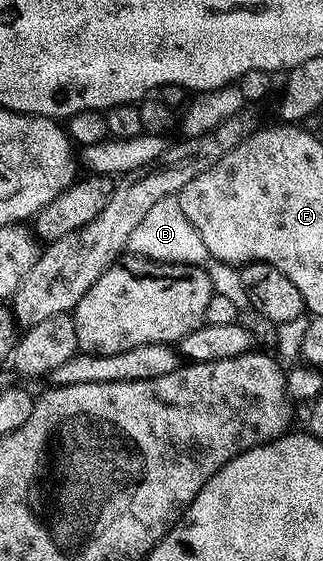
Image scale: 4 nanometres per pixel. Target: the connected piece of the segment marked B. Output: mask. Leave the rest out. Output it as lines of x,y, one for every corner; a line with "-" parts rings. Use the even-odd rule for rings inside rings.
179,196
163,197
142,215
142,223
134,227
128,240
128,249
137,257
147,257
150,261
162,261
169,265
199,265
206,275
210,275
212,292
222,295
234,302
238,311
249,308
246,299
246,287
242,287
240,269
235,265
228,265
225,261
213,261
206,251
206,243
202,243
202,235
194,231
194,223
182,215

